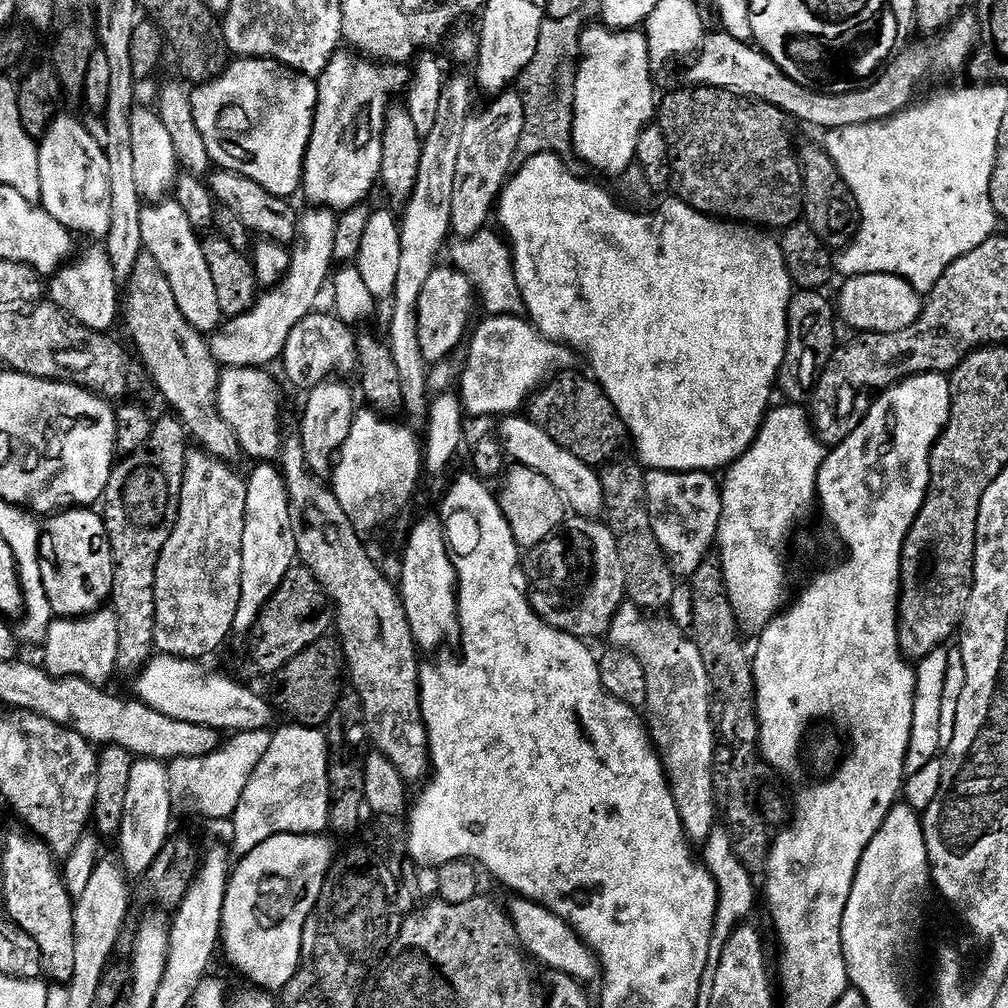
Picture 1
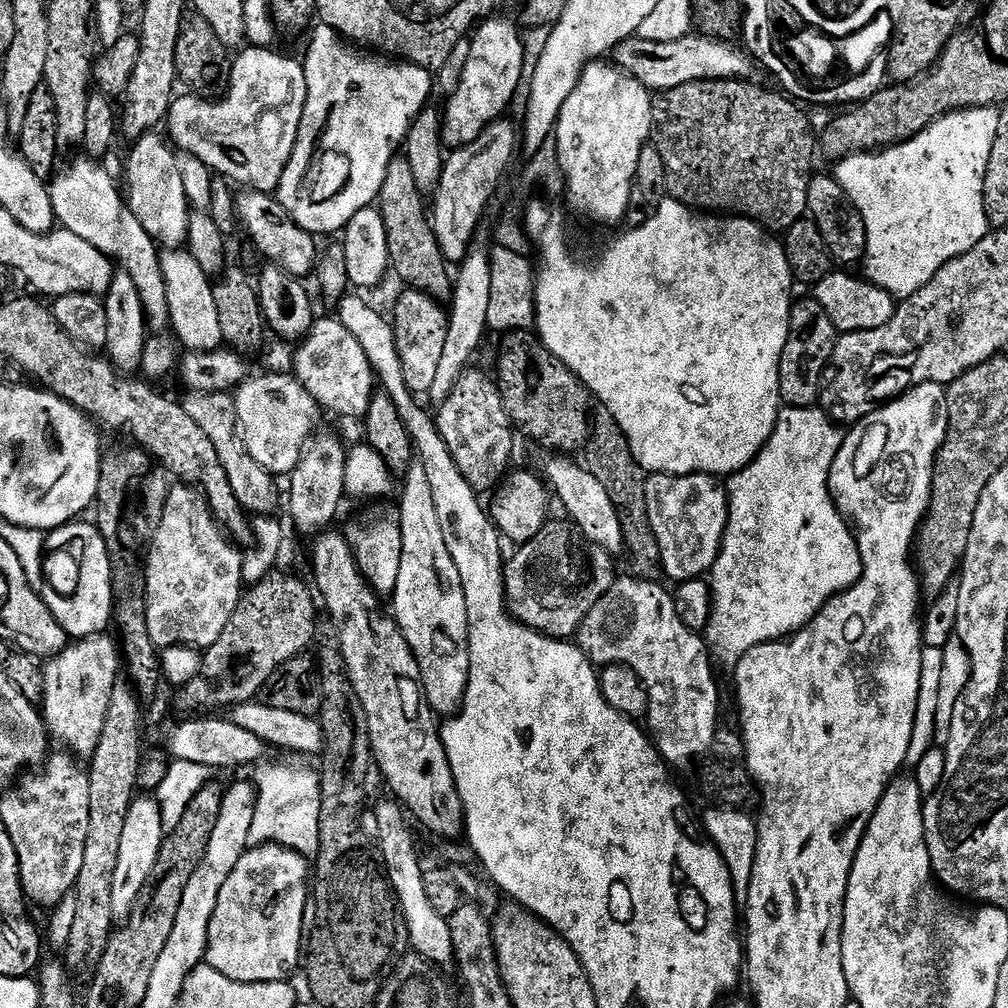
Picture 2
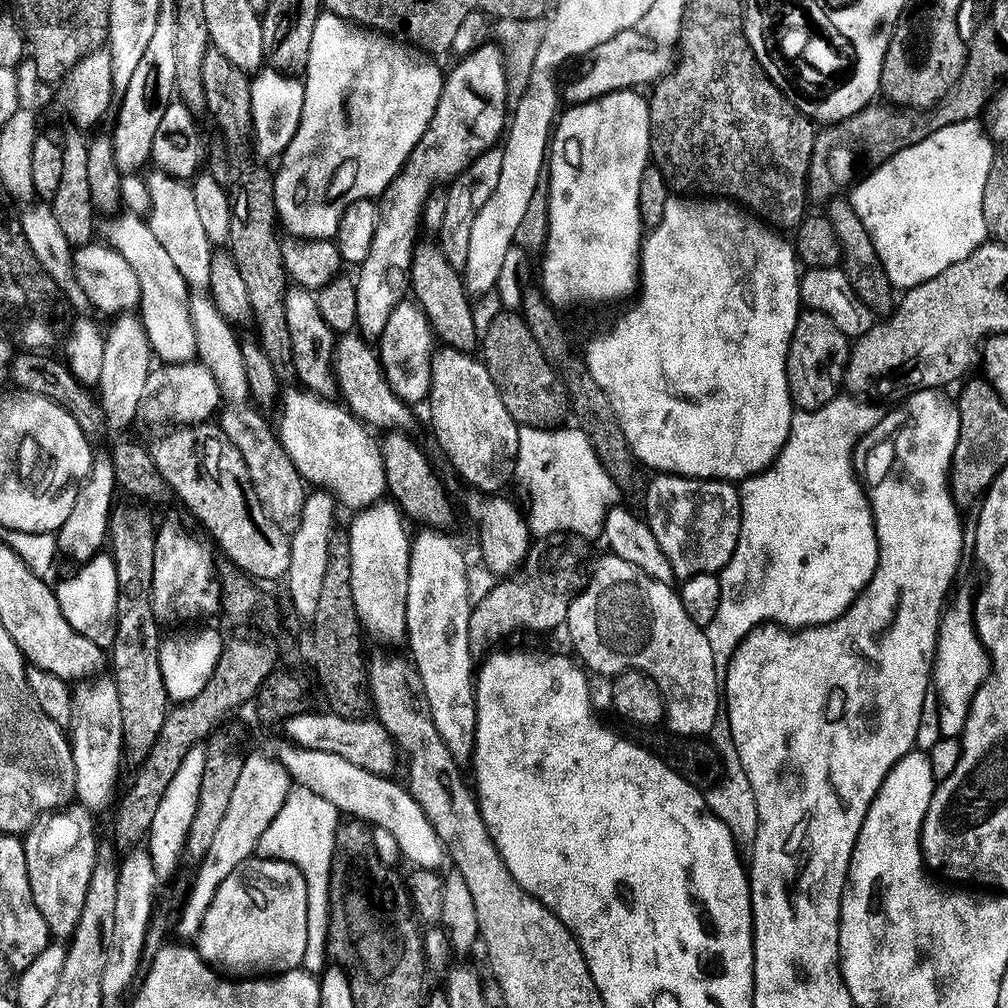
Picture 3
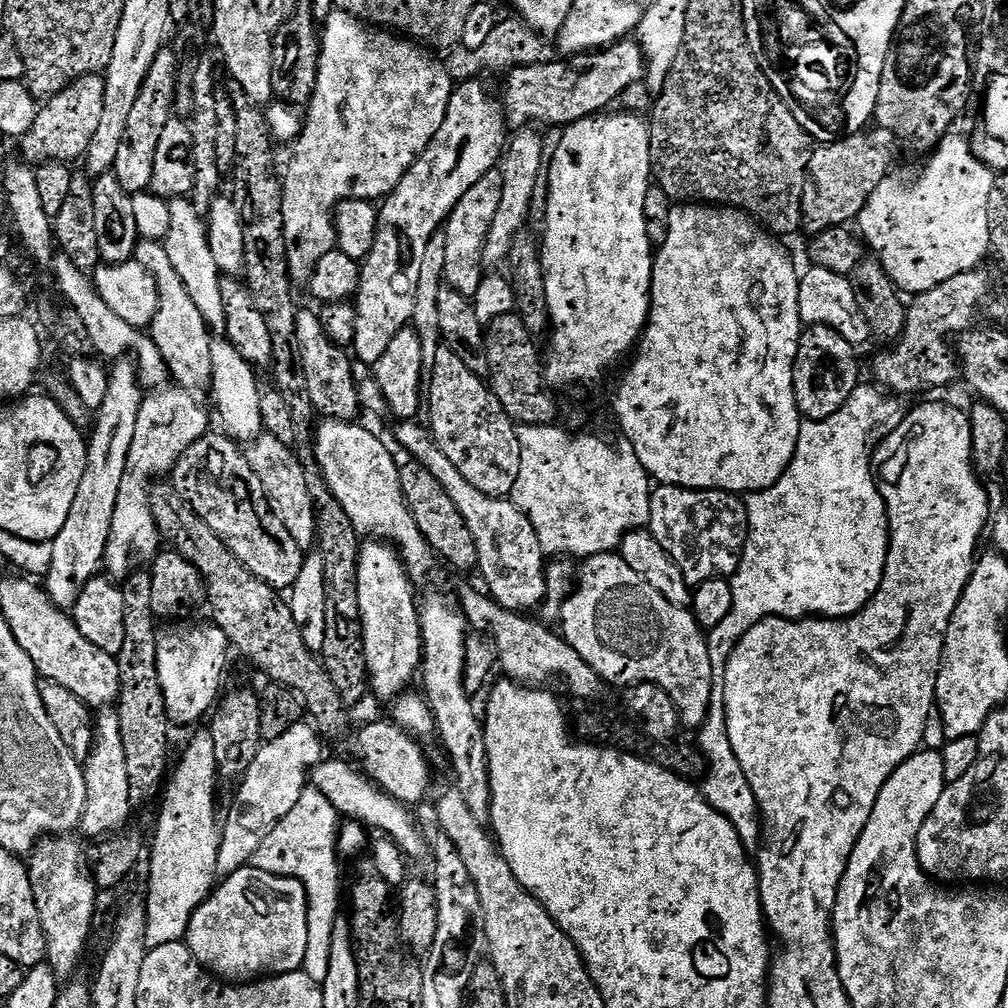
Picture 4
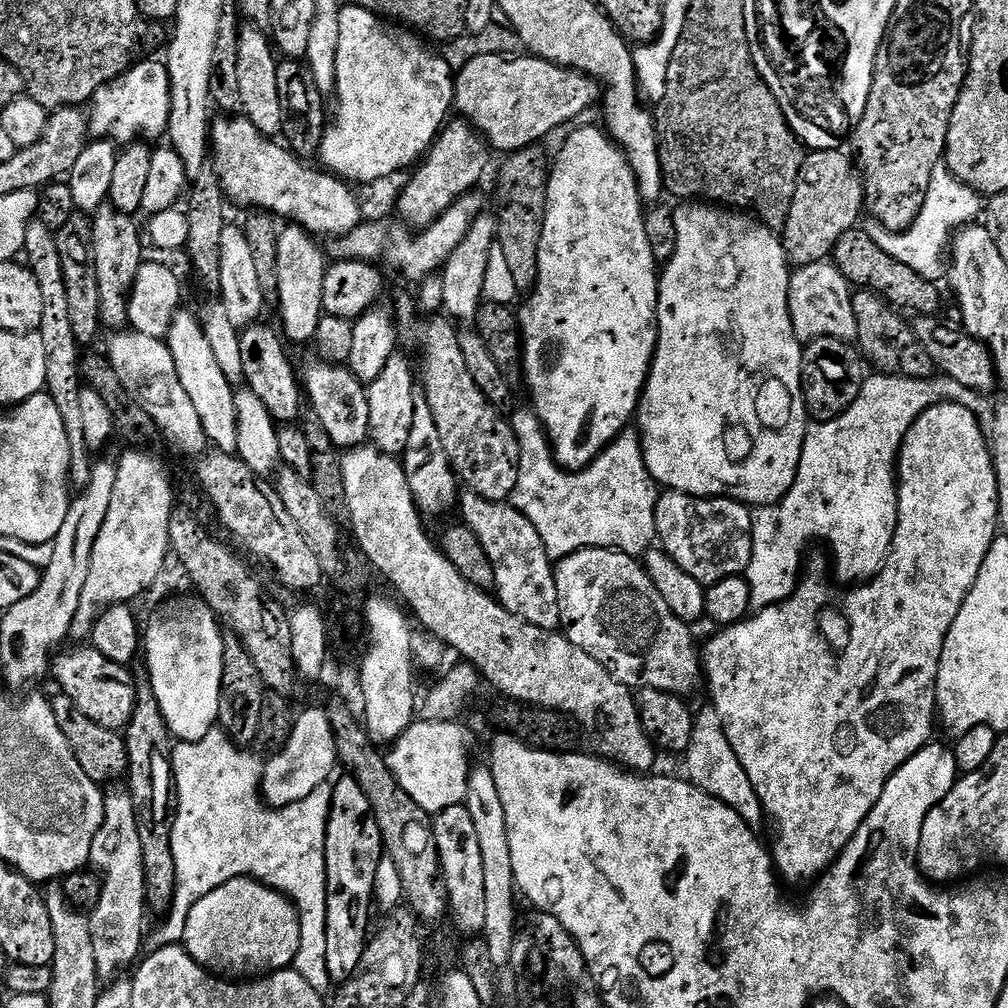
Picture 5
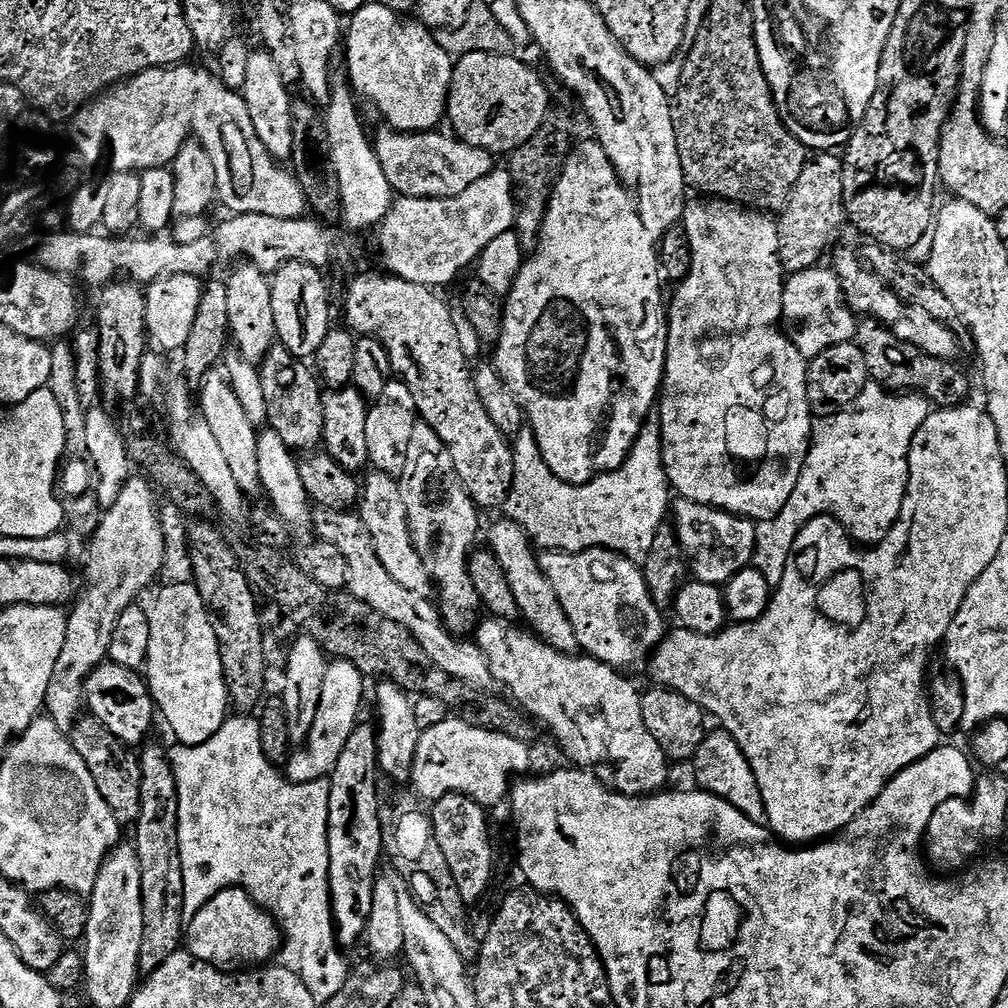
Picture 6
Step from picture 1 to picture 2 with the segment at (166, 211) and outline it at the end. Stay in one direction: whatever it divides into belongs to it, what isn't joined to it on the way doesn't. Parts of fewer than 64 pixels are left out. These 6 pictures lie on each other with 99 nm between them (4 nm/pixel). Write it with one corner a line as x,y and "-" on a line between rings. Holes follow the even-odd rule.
164,250
160,254
160,265
162,266
164,281
168,290
168,313
170,326
176,330
180,338
179,343
185,344
188,352
215,352
224,344
222,334
222,322
218,322
218,305
214,303
213,281
202,270
202,266
192,257
188,250

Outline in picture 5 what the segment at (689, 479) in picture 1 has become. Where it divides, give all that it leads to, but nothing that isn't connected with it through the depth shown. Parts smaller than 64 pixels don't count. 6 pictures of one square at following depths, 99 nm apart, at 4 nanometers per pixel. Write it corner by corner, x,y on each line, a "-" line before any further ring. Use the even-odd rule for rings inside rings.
664,490
659,493
654,522
663,551
690,578
698,578
700,584
707,586
747,573
752,557
752,513
749,505
726,496
691,496

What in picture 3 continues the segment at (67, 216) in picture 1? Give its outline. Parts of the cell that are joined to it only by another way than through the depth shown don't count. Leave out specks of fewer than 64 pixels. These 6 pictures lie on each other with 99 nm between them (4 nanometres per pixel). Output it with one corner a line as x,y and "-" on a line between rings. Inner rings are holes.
113,215
113,220
103,221
102,236
107,247
112,248
126,262
130,262
140,287
138,315
146,326
155,359
164,364
190,364
197,359
194,322
190,314
192,296
186,278
178,274
178,266
166,254
162,242
154,238
154,230
148,227
147,219
136,216

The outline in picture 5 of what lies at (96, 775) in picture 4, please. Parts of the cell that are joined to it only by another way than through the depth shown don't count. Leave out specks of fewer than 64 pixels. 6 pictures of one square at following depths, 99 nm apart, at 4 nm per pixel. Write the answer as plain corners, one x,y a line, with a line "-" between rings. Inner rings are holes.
109,791
105,795
104,821
98,834
94,834
90,864
93,869
97,868
97,873
104,872
100,880
102,898
98,898
98,906
88,916
90,939
94,942
94,962
101,981
111,982
123,973
120,972
123,968
131,969
141,959
146,944
146,878
142,838
138,838
138,818
134,818
132,797
127,791

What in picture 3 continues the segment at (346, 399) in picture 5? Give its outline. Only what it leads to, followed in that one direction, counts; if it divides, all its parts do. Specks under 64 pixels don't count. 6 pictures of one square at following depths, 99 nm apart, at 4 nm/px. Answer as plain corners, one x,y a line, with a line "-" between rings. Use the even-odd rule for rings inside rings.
299,286
289,287
286,294
286,323
290,326
290,342
294,342
292,368
307,391
332,398
338,392
334,373
338,336
330,330
330,326
326,326
326,318
322,318
322,310
318,310
316,297
317,293

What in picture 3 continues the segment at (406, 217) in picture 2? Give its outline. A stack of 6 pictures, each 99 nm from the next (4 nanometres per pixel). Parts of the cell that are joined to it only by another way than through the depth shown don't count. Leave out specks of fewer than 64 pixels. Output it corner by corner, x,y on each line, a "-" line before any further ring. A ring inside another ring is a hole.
417,243
412,258
411,295
426,314
436,339
445,348
469,354
477,351
482,340
481,329
476,329
476,316
472,313
473,297
468,295
461,269
450,266
439,243

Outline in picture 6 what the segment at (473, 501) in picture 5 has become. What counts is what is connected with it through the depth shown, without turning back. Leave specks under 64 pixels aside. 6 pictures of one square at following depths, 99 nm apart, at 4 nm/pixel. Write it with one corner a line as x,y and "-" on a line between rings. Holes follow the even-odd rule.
501,518
488,532
487,547
502,564
502,570
506,570
506,579
510,582
510,591
514,593
514,602
518,602
520,616
525,620
523,623
554,650
565,652
567,656
577,655
581,647
574,634
574,626
570,626
570,618
566,618
566,610
562,610
558,594
554,594
554,588
540,569
537,549
524,528
513,520

